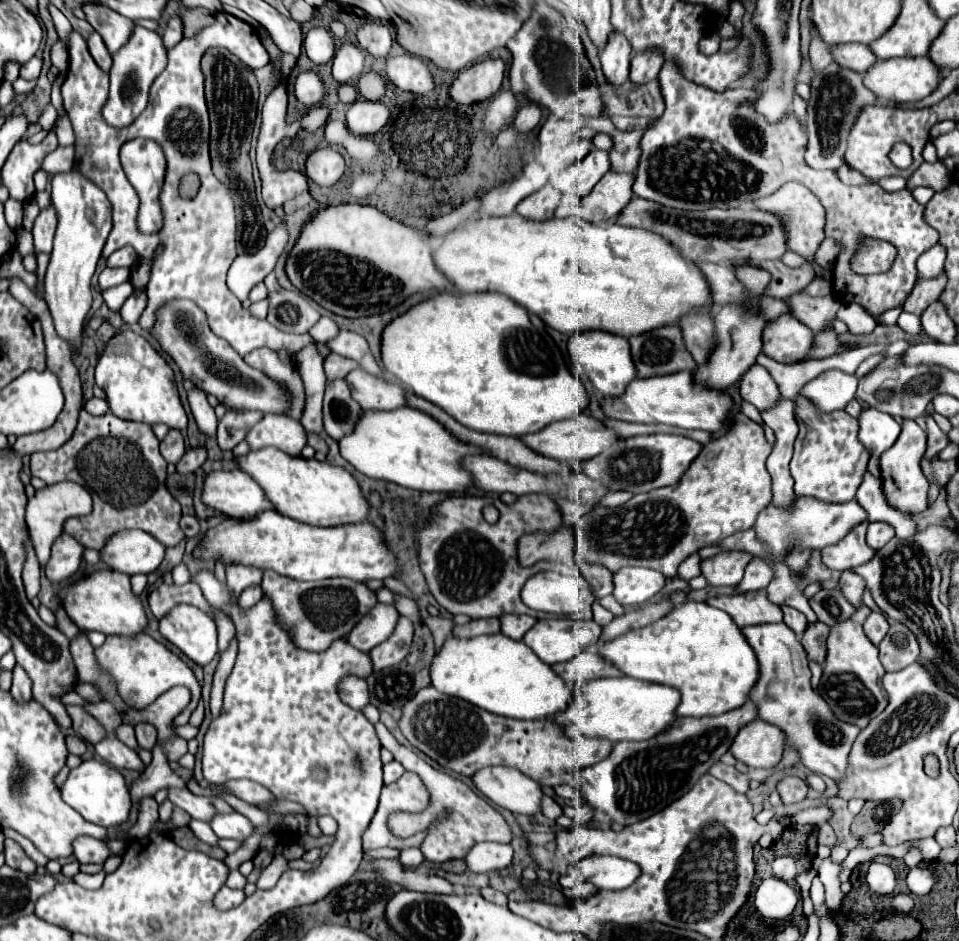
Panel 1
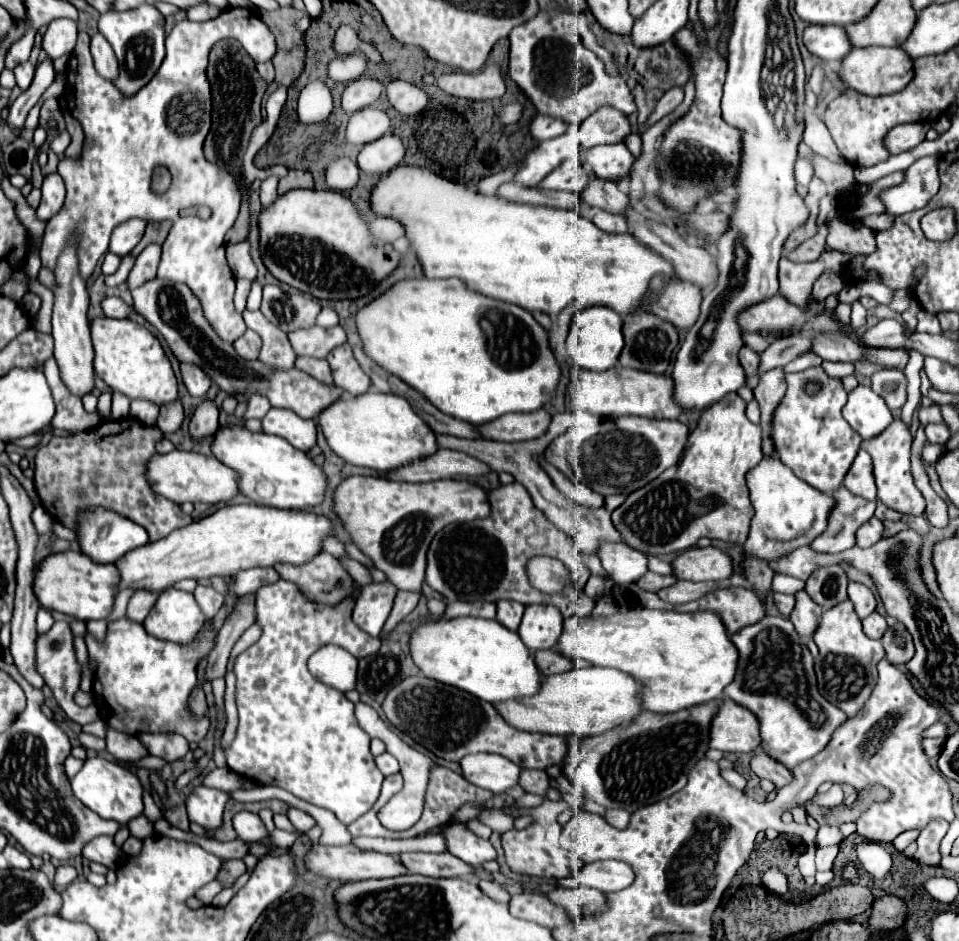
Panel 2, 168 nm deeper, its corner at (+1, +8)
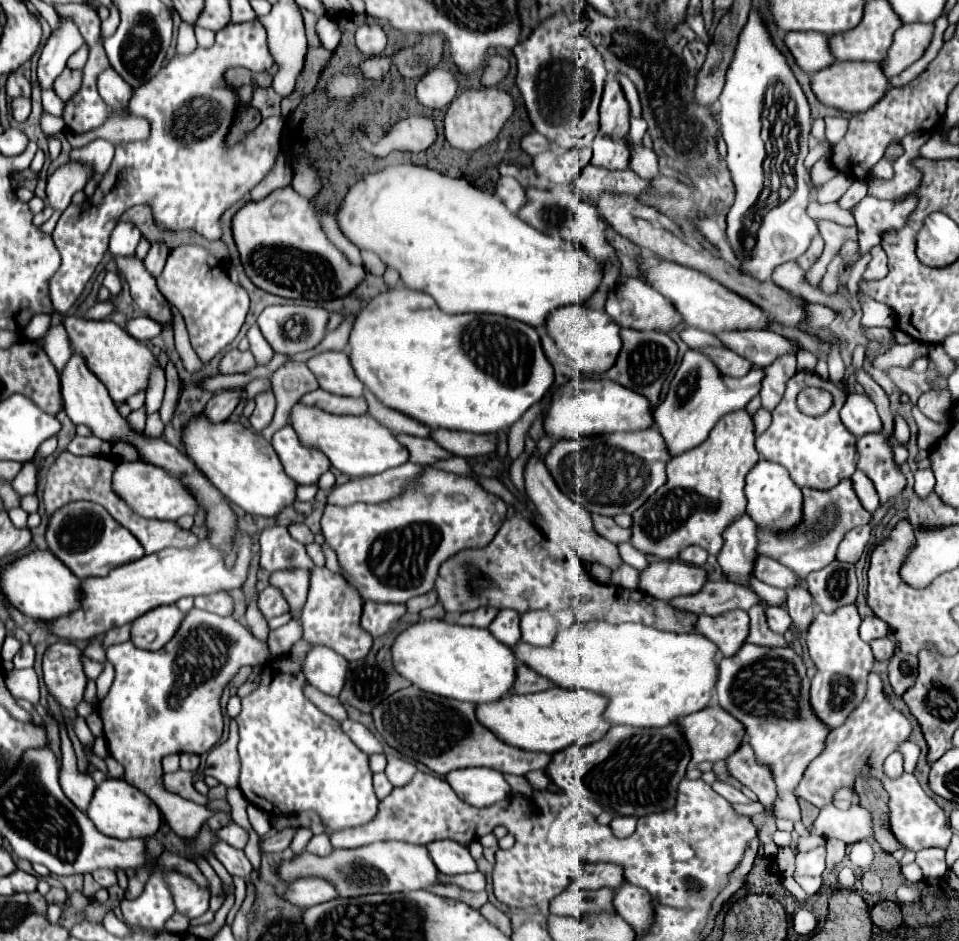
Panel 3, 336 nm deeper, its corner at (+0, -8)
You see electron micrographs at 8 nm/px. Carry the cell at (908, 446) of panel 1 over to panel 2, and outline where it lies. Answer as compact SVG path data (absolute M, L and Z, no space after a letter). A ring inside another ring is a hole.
M901 418L893 420L893 424L879 434L877 438L863 440L861 448L867 450L873 458L873 475L877 486L877 499L881 500L887 508L893 508L901 514L911 514L911 516L923 516L925 512L925 500L921 492L917 490L913 476L911 476L911 430L909 424L905 424Z

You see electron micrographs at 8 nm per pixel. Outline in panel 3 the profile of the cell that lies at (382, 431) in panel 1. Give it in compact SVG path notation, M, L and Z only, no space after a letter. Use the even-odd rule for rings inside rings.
M294 404L290 412L290 424L296 430L302 446L326 454L334 468L350 476L372 476L386 468L408 462L408 450L396 440L396 436L370 414L366 416L334 416L308 404Z

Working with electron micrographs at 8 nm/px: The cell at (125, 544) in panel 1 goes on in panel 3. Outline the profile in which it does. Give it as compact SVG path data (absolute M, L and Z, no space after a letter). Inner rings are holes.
M86 500L70 502L50 516L46 526L46 544L50 552L58 556L58 560L62 560L62 564L66 564L80 580L106 576L112 568L144 556L142 544L132 536L130 530L120 526L100 504L90 504Z

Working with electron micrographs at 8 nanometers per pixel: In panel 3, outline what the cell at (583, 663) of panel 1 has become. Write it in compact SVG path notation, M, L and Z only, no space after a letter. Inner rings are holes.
M516 662L516 682L510 690L512 694L530 694L530 692L542 692L546 688L554 688L554 684L542 676L538 676L534 670L524 666L522 662Z

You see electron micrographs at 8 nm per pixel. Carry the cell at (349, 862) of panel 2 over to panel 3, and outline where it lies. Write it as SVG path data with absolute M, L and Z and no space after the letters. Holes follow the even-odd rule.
M300 878L286 888L282 898L298 908L310 908L336 898L336 890L322 878Z

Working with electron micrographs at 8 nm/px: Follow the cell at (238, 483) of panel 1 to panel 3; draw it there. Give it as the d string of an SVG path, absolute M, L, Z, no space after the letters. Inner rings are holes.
M120 462L114 470L112 480L114 492L122 496L122 500L140 516L144 518L156 518L156 520L178 520L182 514L196 514L198 502L194 496L170 474L166 474L162 468L154 468L152 464L144 462Z

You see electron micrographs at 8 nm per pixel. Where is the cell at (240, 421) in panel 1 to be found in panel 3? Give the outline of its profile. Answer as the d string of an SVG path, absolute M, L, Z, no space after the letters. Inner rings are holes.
M266 392L266 394L256 396L256 410L250 416L250 424L252 424L254 432L260 434L272 422L274 408L276 408L276 400L274 400L274 394L272 392Z

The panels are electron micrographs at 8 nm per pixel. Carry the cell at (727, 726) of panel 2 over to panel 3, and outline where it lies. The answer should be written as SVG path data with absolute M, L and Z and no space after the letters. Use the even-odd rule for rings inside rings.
M710 702L706 706L706 710L702 712L694 712L690 716L682 716L682 720L676 722L684 736L686 736L686 742L690 744L690 752L692 752L692 762L698 764L698 762L718 762L718 760L726 760L732 752L736 752L736 748L740 746L742 738L744 738L744 728L738 720L734 720L734 716L726 714L726 710L720 708L718 702Z

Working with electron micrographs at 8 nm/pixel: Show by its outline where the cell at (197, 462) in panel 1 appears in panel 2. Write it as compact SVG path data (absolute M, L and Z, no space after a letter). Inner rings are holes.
M213 402L199 404L199 408L195 410L195 414L191 418L191 424L189 424L191 438L193 440L203 440L203 438L215 436L215 432L219 430L217 418L219 418L219 410Z

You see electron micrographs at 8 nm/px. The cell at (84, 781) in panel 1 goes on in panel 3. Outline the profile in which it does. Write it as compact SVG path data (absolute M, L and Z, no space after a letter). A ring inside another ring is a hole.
M104 780L102 784L98 784L86 814L104 836L118 838L118 840L152 838L158 832L160 822L162 822L158 806L146 794L142 794L138 788L130 786L124 780Z

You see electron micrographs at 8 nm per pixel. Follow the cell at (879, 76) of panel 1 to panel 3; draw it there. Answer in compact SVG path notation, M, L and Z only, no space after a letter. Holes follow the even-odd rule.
M834 62L830 68L810 74L810 86L814 96L828 108L858 114L876 104L888 88L888 80L876 62Z

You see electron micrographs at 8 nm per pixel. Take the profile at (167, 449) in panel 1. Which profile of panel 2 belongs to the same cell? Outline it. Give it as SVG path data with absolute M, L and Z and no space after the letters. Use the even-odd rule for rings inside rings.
M173 402L173 404L167 404L161 408L161 414L159 414L159 420L157 420L157 426L163 434L173 434L181 428L183 424L183 406L181 402Z

